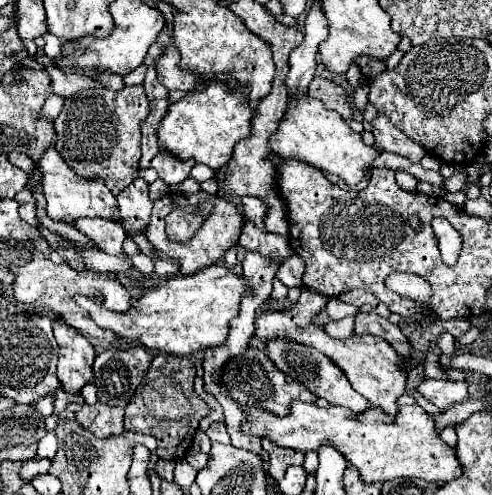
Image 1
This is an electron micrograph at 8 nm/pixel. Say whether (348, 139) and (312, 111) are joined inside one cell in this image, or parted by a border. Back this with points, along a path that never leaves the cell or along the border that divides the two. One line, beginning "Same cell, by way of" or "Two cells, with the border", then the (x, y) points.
Same cell, by way of (328, 128)

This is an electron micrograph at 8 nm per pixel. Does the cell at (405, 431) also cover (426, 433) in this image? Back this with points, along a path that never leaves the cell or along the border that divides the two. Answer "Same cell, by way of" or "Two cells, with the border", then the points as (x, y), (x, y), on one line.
Same cell, by way of (416, 436)

